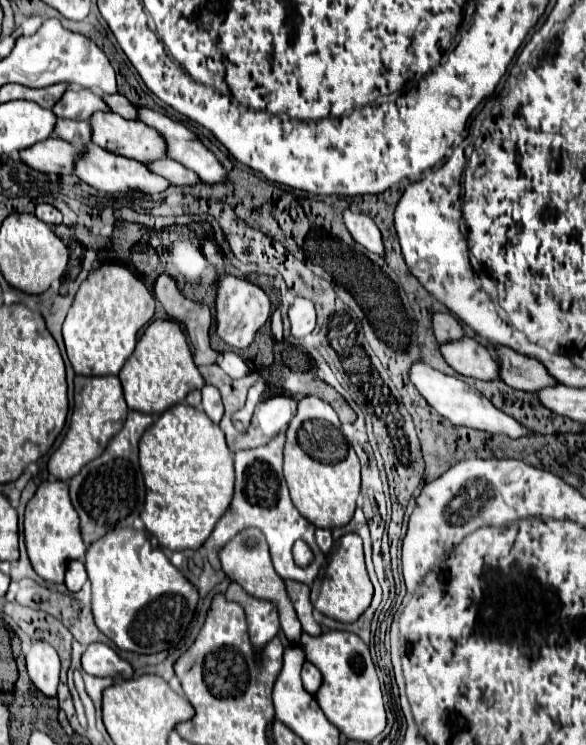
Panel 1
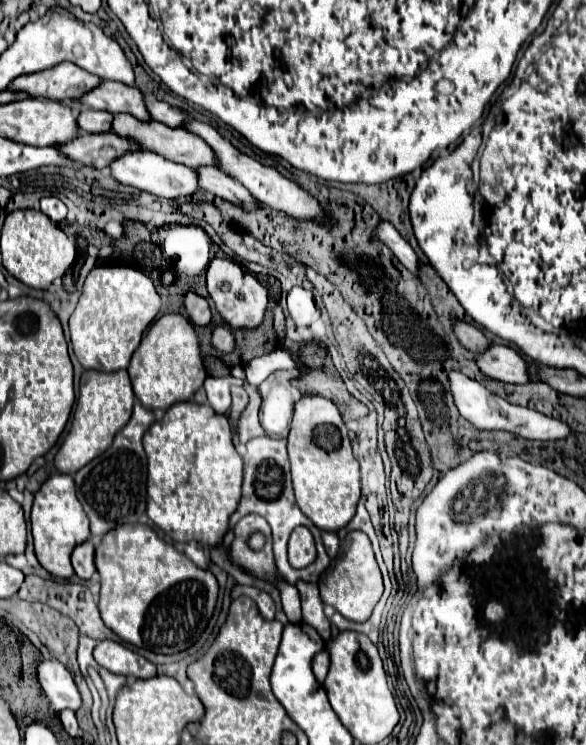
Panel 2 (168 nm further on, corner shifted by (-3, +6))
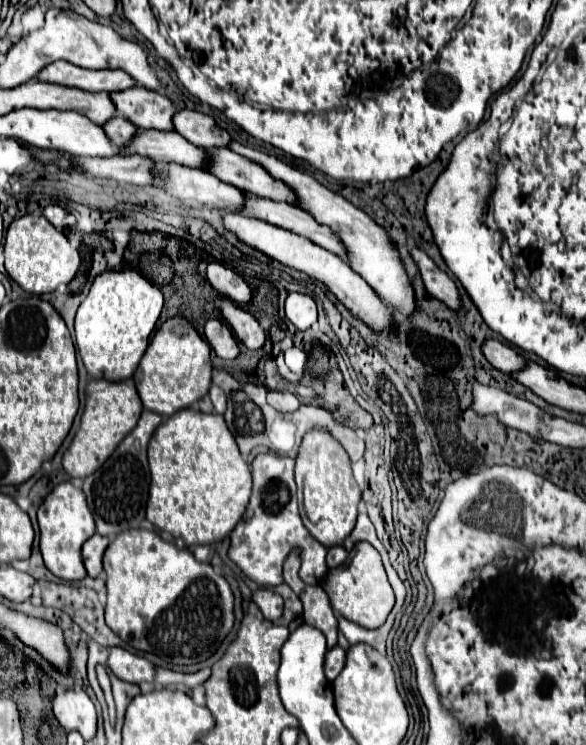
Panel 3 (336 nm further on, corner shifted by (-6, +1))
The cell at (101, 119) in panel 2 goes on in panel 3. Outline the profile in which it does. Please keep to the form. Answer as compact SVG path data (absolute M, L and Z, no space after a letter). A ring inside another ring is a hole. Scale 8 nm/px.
M118 115L110 117L102 125L102 129L104 129L106 137L110 137L110 141L114 141L116 147L124 147L126 141L130 141L130 137L134 137L134 133L136 133L136 127L130 121L126 121L126 119L118 117Z

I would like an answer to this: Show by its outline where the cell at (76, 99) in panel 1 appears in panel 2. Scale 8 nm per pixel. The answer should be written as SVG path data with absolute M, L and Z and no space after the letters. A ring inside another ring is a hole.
M105 80L101 86L87 92L81 100L93 110L107 110L111 114L125 112L135 116L137 120L151 120L151 114L145 108L143 92L135 86L125 86L123 82Z

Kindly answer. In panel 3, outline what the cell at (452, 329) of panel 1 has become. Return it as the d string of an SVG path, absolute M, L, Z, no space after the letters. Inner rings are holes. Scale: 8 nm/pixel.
M486 339L482 343L482 353L484 357L488 359L488 363L494 367L494 369L500 369L502 373L512 373L512 371L518 371L524 367L524 359L508 345L500 343L498 339Z

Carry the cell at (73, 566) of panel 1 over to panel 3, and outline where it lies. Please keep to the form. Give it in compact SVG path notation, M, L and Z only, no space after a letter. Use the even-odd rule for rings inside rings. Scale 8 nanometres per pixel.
M96 533L82 545L82 559L84 559L84 567L90 577L98 577L102 573L102 555L108 543L110 541L106 537Z

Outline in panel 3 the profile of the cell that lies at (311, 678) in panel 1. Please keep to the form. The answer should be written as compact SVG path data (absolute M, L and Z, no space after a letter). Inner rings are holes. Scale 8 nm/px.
M338 645L326 653L326 659L324 659L324 675L326 675L328 681L334 681L338 677L338 673L344 667L344 659L346 659L346 651L340 649Z

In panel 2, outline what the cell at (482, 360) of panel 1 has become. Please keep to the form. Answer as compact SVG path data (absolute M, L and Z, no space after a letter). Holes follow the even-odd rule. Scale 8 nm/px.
M493 344L487 352L477 354L477 366L495 380L509 384L527 384L531 380L527 362L509 346Z

